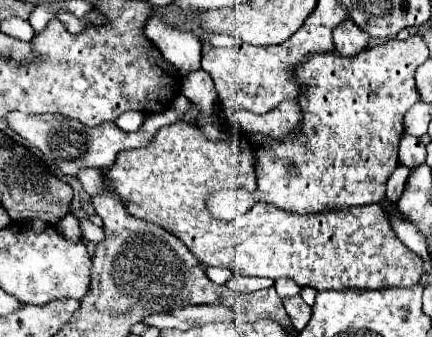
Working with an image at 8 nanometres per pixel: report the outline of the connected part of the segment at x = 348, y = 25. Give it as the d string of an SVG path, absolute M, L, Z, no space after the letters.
M345 20L341 26L337 26L333 38L335 38L335 50L341 56L349 56L349 58L365 50L369 44L367 34L359 30L359 26L353 20Z

